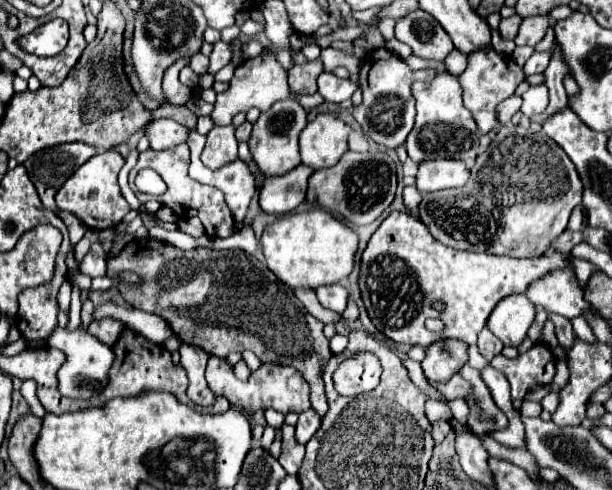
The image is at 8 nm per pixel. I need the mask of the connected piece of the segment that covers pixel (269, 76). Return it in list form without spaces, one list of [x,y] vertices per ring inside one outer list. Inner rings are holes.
[[[262,50],[256,58],[248,58],[242,62],[242,66],[236,68],[234,78],[230,80],[230,88],[222,94],[218,94],[218,100],[214,104],[214,112],[212,112],[212,120],[216,126],[226,126],[232,124],[232,118],[238,112],[248,112],[250,108],[260,108],[262,112],[266,112],[274,102],[288,98],[290,86],[288,86],[288,74],[284,72],[284,68],[278,64],[276,54],[270,50]]]

